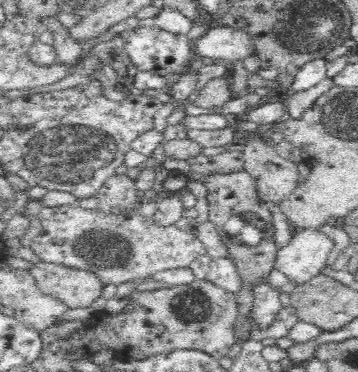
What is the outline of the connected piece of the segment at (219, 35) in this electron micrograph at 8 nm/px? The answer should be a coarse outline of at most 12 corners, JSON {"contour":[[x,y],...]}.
{"contour":[[213,24],[193,56],[234,63],[254,56],[244,30]]}

